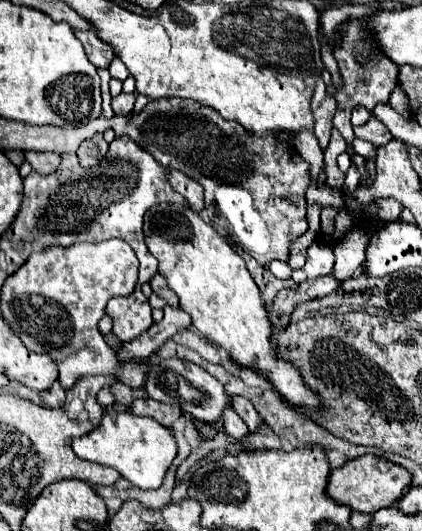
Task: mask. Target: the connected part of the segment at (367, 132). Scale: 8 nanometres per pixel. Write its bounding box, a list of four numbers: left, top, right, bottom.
[354,118,392,148]

